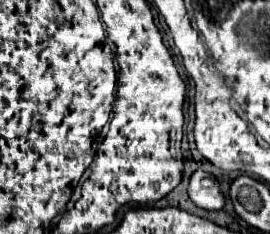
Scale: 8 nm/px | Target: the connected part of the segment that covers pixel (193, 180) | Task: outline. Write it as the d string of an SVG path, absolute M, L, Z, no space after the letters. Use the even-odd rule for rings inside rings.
M202 169L194 171L188 183L188 197L194 205L202 209L222 209L224 207L224 197L216 185L216 181L210 181L210 175ZM212 183L212 187L208 185Z

